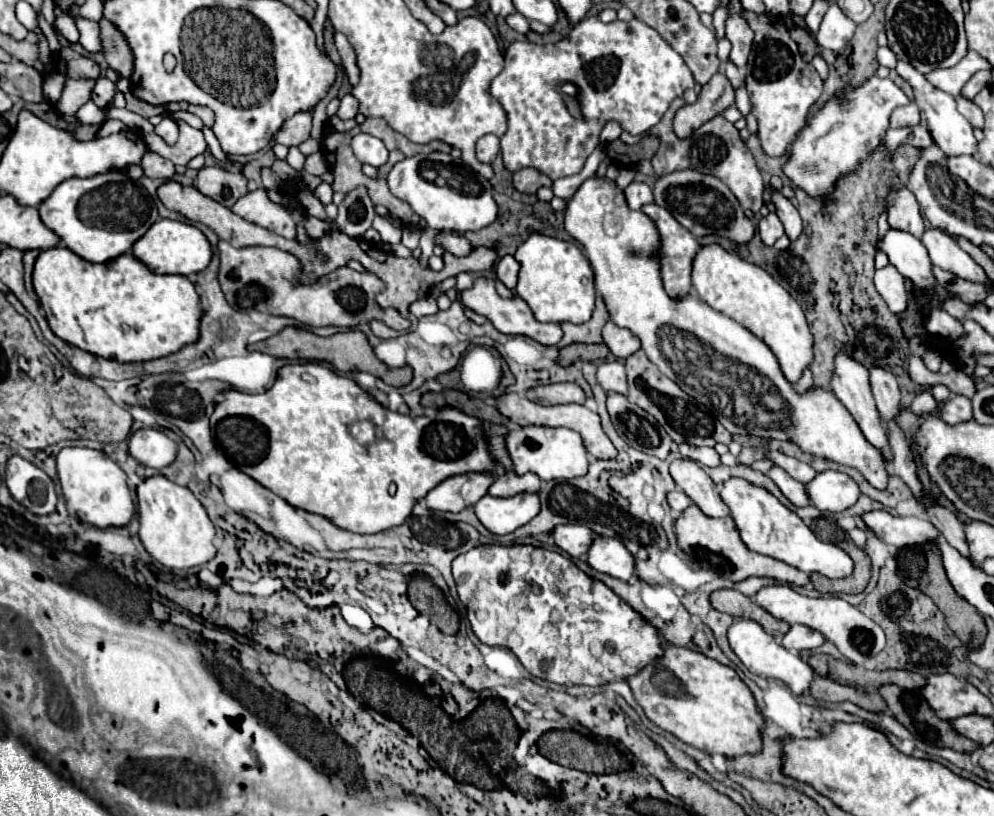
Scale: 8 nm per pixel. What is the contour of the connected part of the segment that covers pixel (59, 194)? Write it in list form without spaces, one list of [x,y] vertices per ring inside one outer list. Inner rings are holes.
[[[112,171],[104,175],[92,175],[86,179],[68,179],[60,183],[54,193],[40,205],[40,217],[42,223],[52,229],[68,249],[72,249],[76,255],[90,263],[106,263],[110,259],[116,259],[132,249],[132,245],[144,237],[144,233],[162,217],[158,215],[156,203],[148,195],[148,191],[134,179],[126,175],[126,171]]]

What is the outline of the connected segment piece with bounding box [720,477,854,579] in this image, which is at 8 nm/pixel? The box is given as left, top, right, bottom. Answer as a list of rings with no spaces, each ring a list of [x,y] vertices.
[[[732,477],[724,483],[720,497],[730,507],[730,515],[734,517],[734,521],[740,529],[740,537],[748,549],[774,557],[778,561],[784,561],[796,569],[804,569],[804,573],[816,571],[830,579],[848,577],[854,571],[854,561],[846,551],[842,551],[834,543],[820,541],[794,511],[790,511],[786,505],[782,505],[764,487],[756,487],[756,485],[748,483],[746,479]]]

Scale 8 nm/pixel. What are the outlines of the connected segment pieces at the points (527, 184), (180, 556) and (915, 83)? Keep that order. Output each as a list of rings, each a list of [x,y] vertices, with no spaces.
[[[526,167],[526,169],[520,169],[514,173],[514,187],[520,191],[520,193],[536,193],[538,187],[550,187],[552,181],[540,173],[538,169],[532,169],[532,167]]]
[[[150,477],[138,485],[138,519],[138,535],[146,551],[168,569],[188,569],[192,565],[202,565],[216,555],[216,531],[206,509],[190,489],[184,489],[166,477]]]
[[[898,61],[896,65],[896,71],[900,77],[904,77],[912,89],[914,89],[914,101],[916,105],[920,107],[920,113],[922,113],[922,125],[930,131],[934,143],[944,149],[944,153],[948,155],[974,155],[976,149],[978,149],[978,141],[974,137],[974,129],[970,125],[970,121],[956,109],[956,101],[952,95],[936,89],[912,63],[908,61]]]

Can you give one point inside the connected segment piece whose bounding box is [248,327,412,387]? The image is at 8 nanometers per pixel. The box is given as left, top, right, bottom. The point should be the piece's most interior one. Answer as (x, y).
(350, 351)

